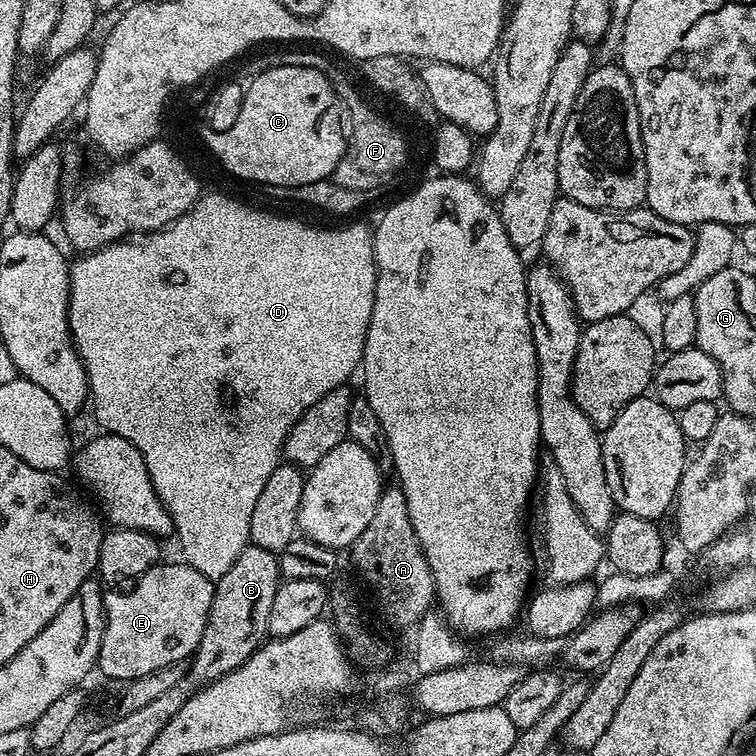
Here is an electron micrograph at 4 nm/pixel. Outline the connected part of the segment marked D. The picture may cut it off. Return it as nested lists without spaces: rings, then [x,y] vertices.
[[[220,192],[201,195],[196,205],[159,232],[125,238],[115,244],[107,244],[99,252],[89,252],[71,265],[72,281],[68,295],[68,325],[72,331],[72,343],[84,363],[88,375],[90,408],[96,411],[96,420],[105,433],[126,438],[144,455],[146,470],[156,493],[168,513],[172,515],[175,539],[180,539],[184,551],[183,563],[217,581],[238,562],[238,554],[250,541],[250,514],[266,478],[282,460],[284,439],[298,422],[298,418],[318,398],[330,394],[330,390],[345,387],[352,371],[361,367],[364,343],[370,326],[370,314],[376,301],[376,255],[372,249],[373,233],[364,224],[348,224],[345,228],[315,228],[288,216],[275,216],[260,208],[251,208],[232,196]]]

